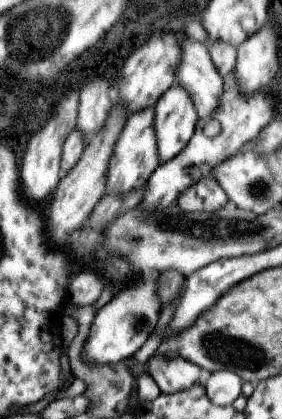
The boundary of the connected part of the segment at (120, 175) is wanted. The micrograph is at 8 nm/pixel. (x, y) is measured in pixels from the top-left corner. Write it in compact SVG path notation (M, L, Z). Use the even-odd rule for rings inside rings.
M154 105L127 115L123 129L108 163L106 189L104 194L124 194L129 190L145 185L147 178L160 164L157 155L157 142L153 125Z

